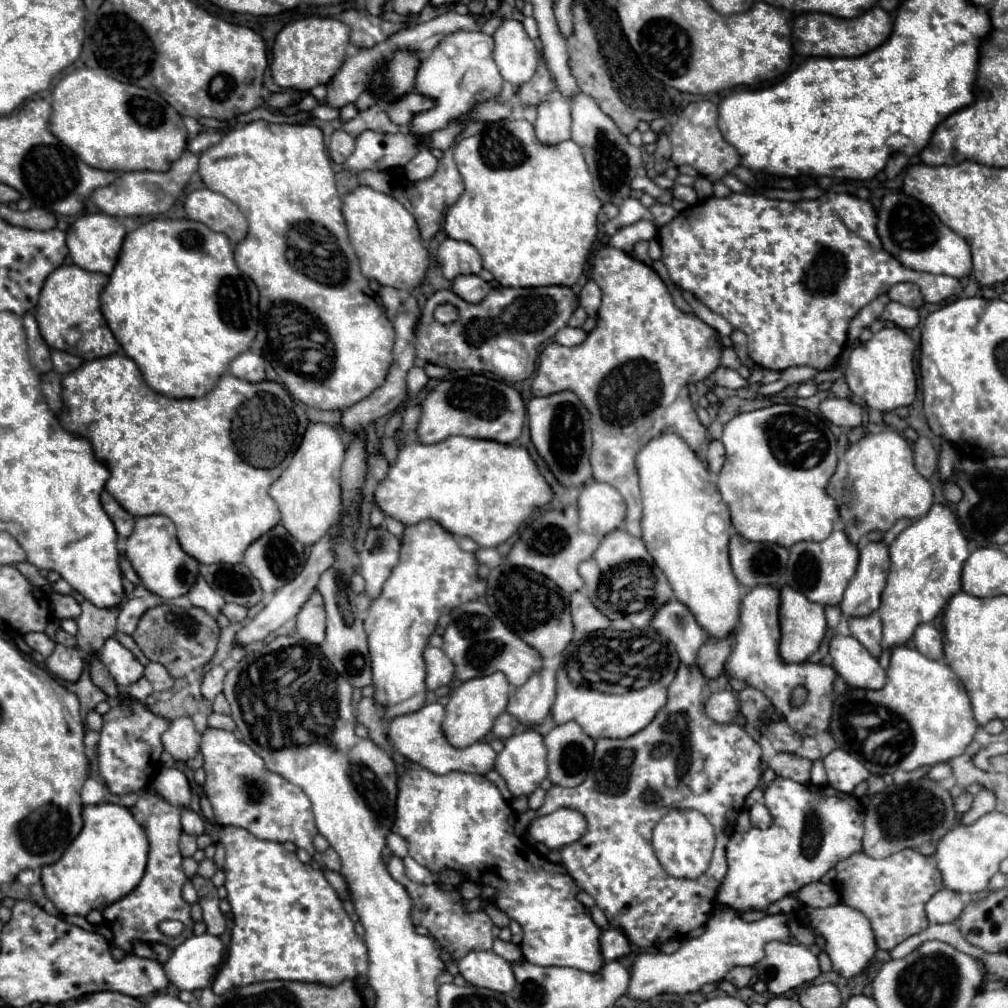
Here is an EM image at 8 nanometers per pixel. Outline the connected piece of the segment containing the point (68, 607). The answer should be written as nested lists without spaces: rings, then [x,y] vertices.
[[[52,593],[50,603],[52,603],[52,613],[58,619],[76,619],[80,615],[80,605],[72,595]]]

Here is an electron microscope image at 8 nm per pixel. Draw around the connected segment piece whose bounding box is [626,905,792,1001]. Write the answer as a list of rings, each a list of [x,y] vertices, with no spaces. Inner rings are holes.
[[[724,905],[714,913],[706,931],[700,937],[686,941],[674,953],[640,953],[632,965],[632,979],[626,995],[636,1001],[648,1001],[662,993],[696,993],[702,985],[724,979],[724,975],[738,965],[754,965],[764,957],[764,943],[768,941],[788,941],[788,921],[792,915],[764,915],[758,921],[744,921],[738,911]]]

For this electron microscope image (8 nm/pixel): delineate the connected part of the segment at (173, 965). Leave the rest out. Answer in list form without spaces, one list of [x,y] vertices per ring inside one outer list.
[[[192,935],[182,941],[162,965],[168,981],[180,991],[210,987],[222,963],[222,941],[216,935]]]

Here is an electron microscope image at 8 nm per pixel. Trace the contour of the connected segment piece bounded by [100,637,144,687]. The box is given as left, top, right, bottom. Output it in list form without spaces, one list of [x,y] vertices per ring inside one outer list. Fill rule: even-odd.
[[[114,637],[104,643],[100,651],[100,659],[120,687],[126,687],[138,681],[144,673],[144,667],[136,661],[136,657],[124,645],[120,645]]]

